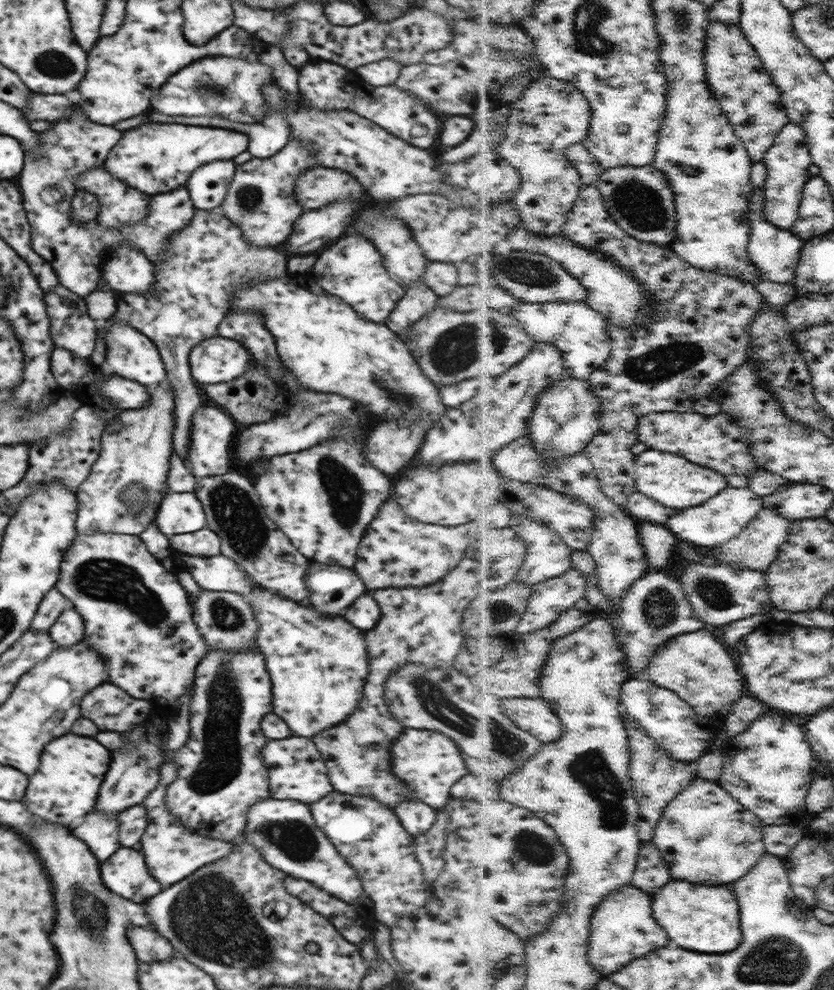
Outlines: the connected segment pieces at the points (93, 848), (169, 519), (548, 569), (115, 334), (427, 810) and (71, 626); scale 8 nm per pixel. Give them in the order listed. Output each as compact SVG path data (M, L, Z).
M88 814L86 822L71 831L78 834L78 838L88 845L90 853L101 863L122 847L118 840L118 825L116 816Z
M167 492L158 505L155 523L167 537L196 532L207 526L200 499L193 492Z
M519 518L513 523L522 540L527 544L528 556L524 566L519 570L517 580L521 580L530 586L541 584L552 577L559 577L574 568L573 548L566 539L544 523L536 522L534 518Z
M113 323L104 329L103 337L107 346L106 366L114 375L143 384L149 389L160 382L166 382L166 370L157 346L139 330L129 324Z
M402 802L394 812L402 826L413 836L424 834L436 822L436 808L422 802Z
M75 608L63 610L47 632L57 646L68 648L83 640L85 637L85 624Z

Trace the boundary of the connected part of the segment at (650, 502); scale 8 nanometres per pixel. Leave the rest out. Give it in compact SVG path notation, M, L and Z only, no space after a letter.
M638 491L629 500L628 512L640 523L644 521L668 525L675 511L659 500Z

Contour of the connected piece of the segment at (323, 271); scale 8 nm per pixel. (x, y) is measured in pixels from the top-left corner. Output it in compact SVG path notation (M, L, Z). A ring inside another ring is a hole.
M356 234L338 240L332 248L322 252L314 264L314 276L324 291L340 296L363 319L376 324L386 322L405 293L404 287L390 278L379 251L366 238Z

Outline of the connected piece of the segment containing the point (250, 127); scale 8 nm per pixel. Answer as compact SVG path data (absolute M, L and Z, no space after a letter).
M276 114L276 118L270 118L270 120L262 122L262 124L240 124L218 118L218 116L216 118L207 116L184 117L184 124L214 126L237 130L240 133L243 132L248 138L247 151L253 157L258 158L270 158L290 142L289 134L291 132L288 130L290 126L284 120L284 116L280 116L280 114Z

